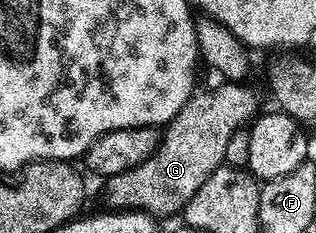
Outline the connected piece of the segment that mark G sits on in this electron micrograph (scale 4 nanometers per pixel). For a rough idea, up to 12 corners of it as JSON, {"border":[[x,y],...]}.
{"border":[[193,93],[150,157],[106,179],[109,211],[179,215],[225,165],[256,98]]}

